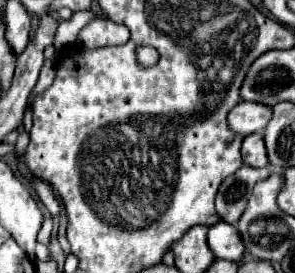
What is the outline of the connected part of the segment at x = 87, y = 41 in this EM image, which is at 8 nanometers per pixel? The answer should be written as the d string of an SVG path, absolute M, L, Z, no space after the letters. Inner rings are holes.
M97 18L79 32L79 44L83 48L99 46L117 46L129 40L129 30L123 24L117 24L109 18Z

